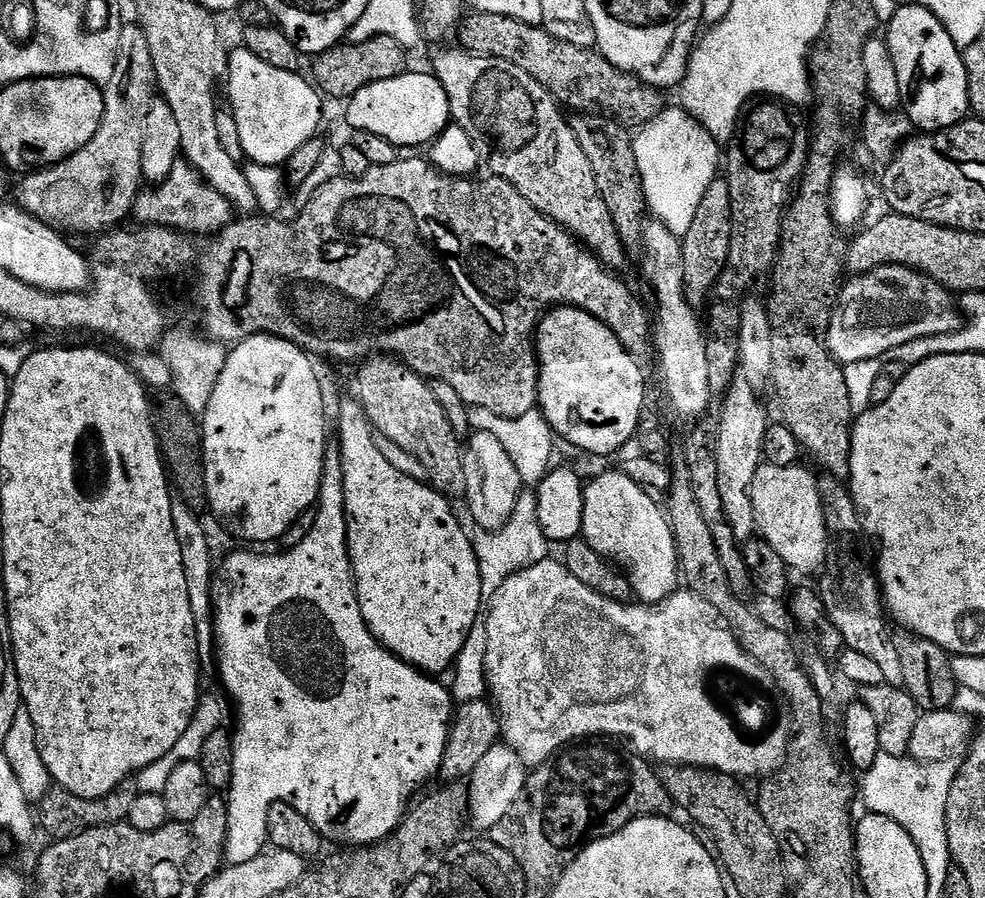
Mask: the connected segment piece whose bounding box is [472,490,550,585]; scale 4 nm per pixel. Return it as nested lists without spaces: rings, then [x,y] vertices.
[[[521,491],[518,504],[511,512],[506,526],[498,532],[477,531],[473,535],[473,548],[475,558],[479,566],[479,576],[482,580],[488,580],[488,584],[494,580],[494,584],[501,584],[509,576],[528,569],[532,565],[549,557],[550,543],[545,538],[539,524],[537,514],[537,498],[533,491]]]

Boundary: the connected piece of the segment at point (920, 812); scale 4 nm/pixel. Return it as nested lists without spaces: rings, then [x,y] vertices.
[[[881,754],[874,766],[863,773],[865,809],[894,818],[898,826],[907,830],[922,854],[926,872],[932,872],[932,876],[944,876],[944,864],[951,868],[954,864],[946,834],[946,802],[958,771],[957,761],[954,761],[949,758],[933,764],[922,764],[911,758]]]

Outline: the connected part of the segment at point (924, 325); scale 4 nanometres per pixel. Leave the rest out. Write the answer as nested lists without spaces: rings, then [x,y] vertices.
[[[884,264],[881,268],[853,275],[851,279],[839,289],[838,307],[826,333],[828,353],[841,366],[884,358],[890,350],[906,346],[906,342],[950,334],[958,327],[958,308],[955,303],[952,305],[953,293],[912,268]]]

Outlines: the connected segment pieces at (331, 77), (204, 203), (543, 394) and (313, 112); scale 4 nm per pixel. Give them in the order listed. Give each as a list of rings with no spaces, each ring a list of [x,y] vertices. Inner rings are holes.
[[[384,36],[376,37],[374,42],[362,44],[341,42],[335,48],[315,57],[313,64],[316,65],[312,68],[311,79],[325,97],[333,96],[336,100],[347,102],[354,94],[358,94],[358,90],[374,82],[386,80],[389,76],[404,75],[406,71],[404,55],[406,55],[406,49],[402,45]]]
[[[177,162],[165,180],[155,185],[153,192],[141,191],[132,208],[135,223],[140,226],[175,228],[177,233],[193,232],[199,238],[208,238],[233,223],[234,209],[224,196],[213,191],[203,177],[187,162]]]
[[[561,306],[551,309],[544,313],[534,333],[534,347],[538,361],[538,408],[561,441],[564,439],[566,443],[573,444],[574,447],[581,448],[582,451],[589,452],[592,456],[608,456],[611,452],[618,451],[632,435],[632,439],[637,435],[638,429],[641,427],[641,425],[639,426],[640,415],[644,412],[644,372],[640,369],[641,361],[625,350],[620,339],[598,318],[577,308]]]
[[[246,47],[234,50],[229,59],[228,100],[232,103],[232,120],[236,123],[236,136],[240,139],[240,148],[256,164],[277,164],[283,166],[291,155],[304,143],[315,138],[319,120],[322,115],[319,91],[301,73],[288,73],[286,70],[274,69],[261,58],[256,58]]]

